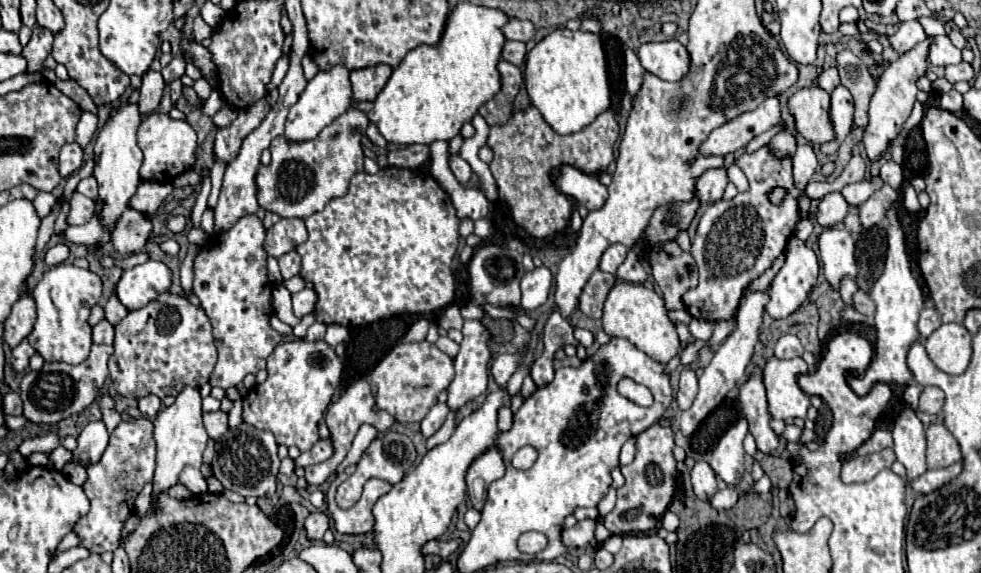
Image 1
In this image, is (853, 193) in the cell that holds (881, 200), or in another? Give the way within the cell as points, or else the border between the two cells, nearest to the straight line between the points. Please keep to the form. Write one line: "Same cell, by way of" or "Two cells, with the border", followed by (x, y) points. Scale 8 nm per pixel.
Two cells, with the border (858, 207), (861, 204), (863, 204), (863, 202), (866, 202), (877, 190), (880, 190), (884, 185)

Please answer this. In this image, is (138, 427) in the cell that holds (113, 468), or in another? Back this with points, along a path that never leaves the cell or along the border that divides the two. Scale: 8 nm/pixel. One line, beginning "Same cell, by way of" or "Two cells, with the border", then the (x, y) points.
Same cell, by way of (124, 442), (133, 438)

